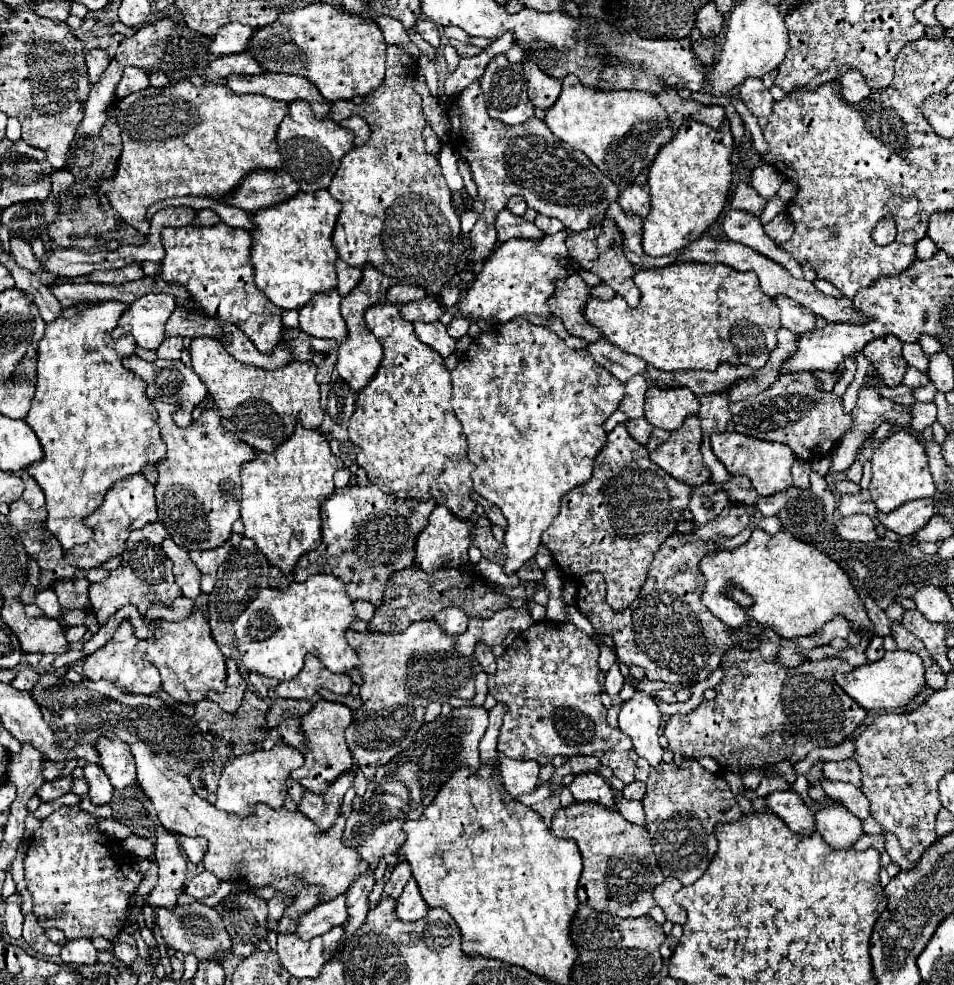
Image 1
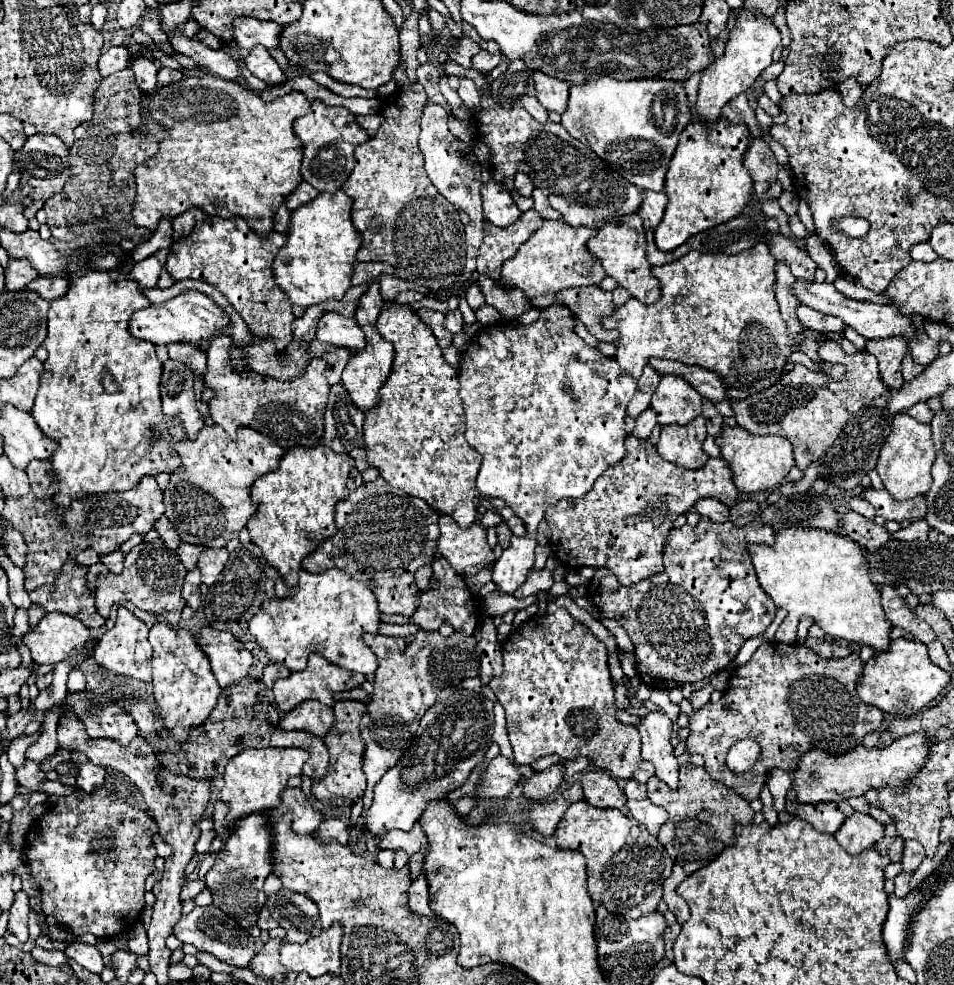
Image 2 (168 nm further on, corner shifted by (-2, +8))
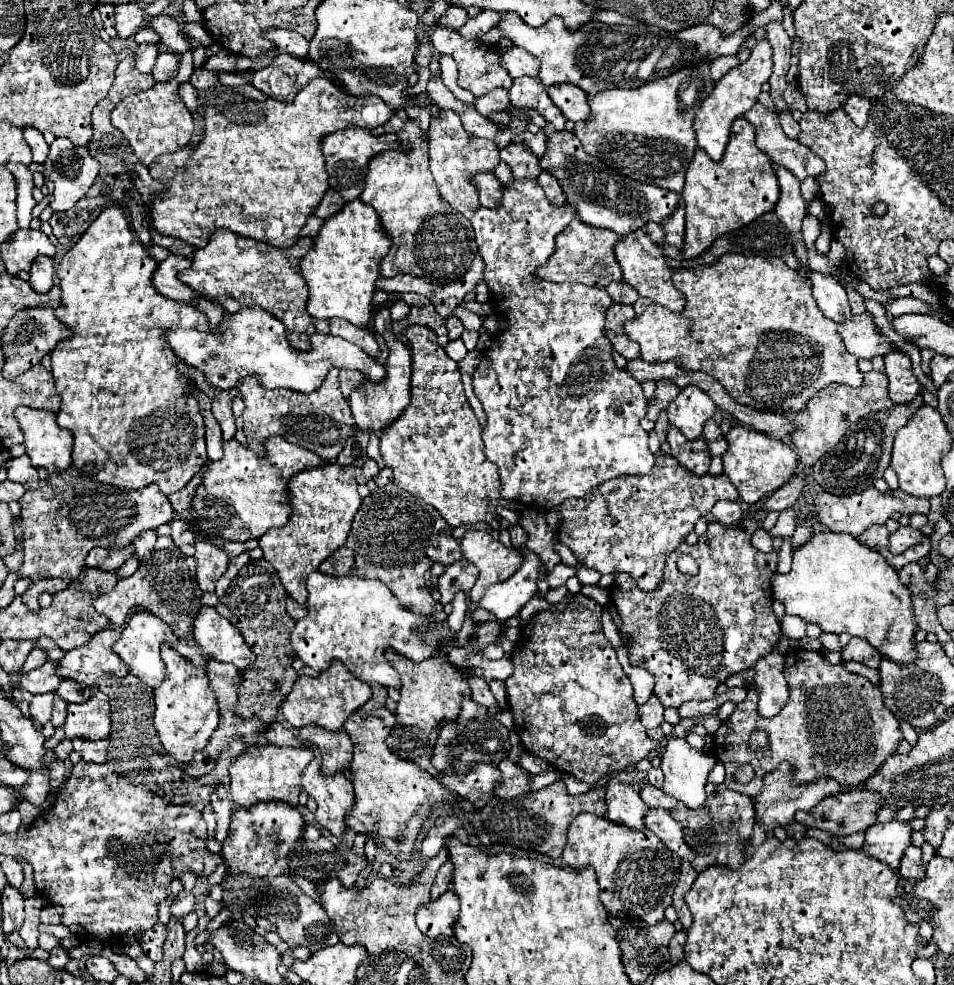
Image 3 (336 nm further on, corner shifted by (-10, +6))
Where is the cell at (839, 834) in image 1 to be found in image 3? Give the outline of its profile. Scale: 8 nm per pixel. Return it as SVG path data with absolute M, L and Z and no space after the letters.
M890 821L890 823L874 823L866 829L866 843L862 847L864 853L870 857L890 865L898 873L898 863L912 845L912 827L904 821Z

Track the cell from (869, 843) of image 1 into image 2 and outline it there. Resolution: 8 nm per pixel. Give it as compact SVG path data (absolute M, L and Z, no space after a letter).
M882 837L882 841L878 841L878 845L874 845L874 849L878 853L886 853L890 857L890 861L900 861L902 857L902 837Z

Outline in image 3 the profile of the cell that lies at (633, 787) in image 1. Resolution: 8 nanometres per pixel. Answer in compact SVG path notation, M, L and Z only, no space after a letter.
M644 785L644 787L640 789L640 797L642 797L642 801L644 801L648 807L652 807L652 809L666 809L666 811L672 813L674 807L676 807L676 801L674 801L674 799L666 797L662 789L656 789L656 787L652 787L652 785Z

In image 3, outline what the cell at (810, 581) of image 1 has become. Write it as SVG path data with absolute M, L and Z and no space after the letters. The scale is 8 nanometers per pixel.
M846 533L814 535L794 551L792 571L788 575L776 573L770 585L788 615L796 615L806 623L818 623L824 633L848 633L866 639L896 663L916 659L914 633L918 625L912 611L912 591L898 579L898 571L878 551L866 549L858 539Z

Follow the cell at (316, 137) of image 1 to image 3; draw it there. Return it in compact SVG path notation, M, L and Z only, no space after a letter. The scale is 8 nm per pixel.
M348 127L346 131L336 131L328 137L324 137L322 141L322 153L326 159L326 171L330 177L330 187L334 191L338 191L346 201L358 199L362 189L364 189L364 177L368 171L368 161L382 153L382 151L392 151L392 149L400 149L400 141L394 133L386 133L386 135L372 135L368 129L360 129L360 127Z

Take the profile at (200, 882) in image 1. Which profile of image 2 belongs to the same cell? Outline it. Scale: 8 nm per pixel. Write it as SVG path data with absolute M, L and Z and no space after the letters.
M204 879L184 881L184 885L182 885L182 893L180 893L180 899L194 899L202 889L206 889L206 881L204 881Z

